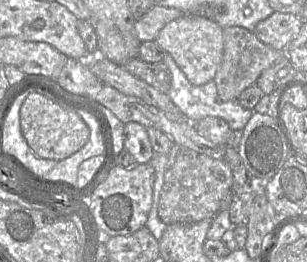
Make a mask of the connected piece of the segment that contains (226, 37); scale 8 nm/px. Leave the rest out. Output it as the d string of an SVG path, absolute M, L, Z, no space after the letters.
M231 26L223 29L222 62L215 74L214 82L219 99L222 102L235 100L242 91L256 84L261 73L276 64L283 57L288 57L285 50L276 50L264 44L246 28Z

